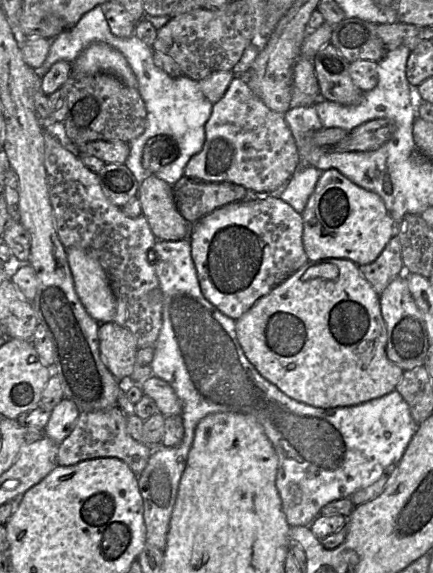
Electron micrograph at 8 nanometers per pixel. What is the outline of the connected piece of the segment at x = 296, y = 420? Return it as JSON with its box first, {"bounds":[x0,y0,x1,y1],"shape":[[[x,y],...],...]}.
{"bounds":[137,239,417,551],"shape":[[[189,239],[157,240],[150,252],[163,294],[163,322],[154,346],[152,375],[166,381],[182,403],[184,437],[175,447],[152,448],[147,465],[137,476],[143,500],[146,542],[164,551],[173,508],[176,502],[195,429],[207,415],[230,412],[250,415],[260,424],[277,454],[276,487],[290,527],[310,526],[321,509],[330,502],[350,498],[358,490],[375,482],[384,470],[396,466],[416,432],[417,424],[398,391],[358,405],[331,409],[316,408],[295,401],[263,378],[245,356],[236,335],[236,320],[221,313],[203,295],[191,255]]]}

